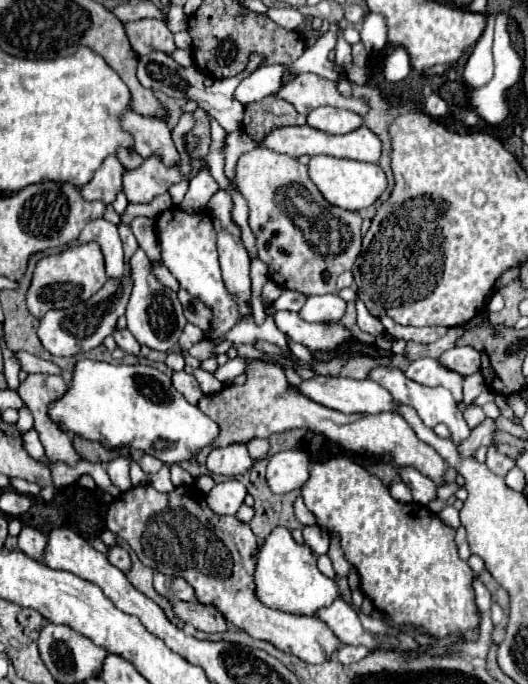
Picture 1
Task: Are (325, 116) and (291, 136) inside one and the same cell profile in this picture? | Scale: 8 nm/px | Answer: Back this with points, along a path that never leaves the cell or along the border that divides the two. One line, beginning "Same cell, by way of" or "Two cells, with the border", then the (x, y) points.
Two cells, with the border (307, 124), (314, 129), (319, 129), (324, 131), (324, 133), (331, 133), (332, 135), (346, 135), (346, 133), (356, 132), (356, 129), (364, 126)

